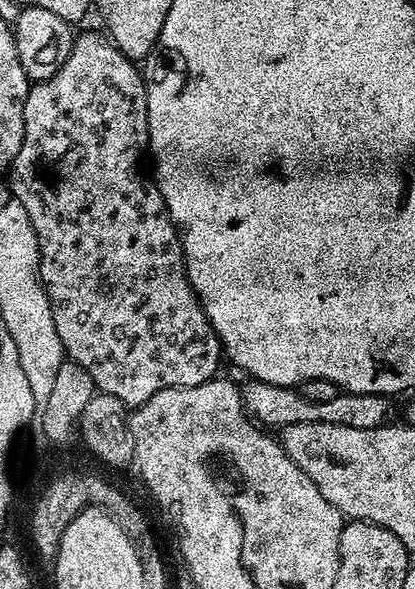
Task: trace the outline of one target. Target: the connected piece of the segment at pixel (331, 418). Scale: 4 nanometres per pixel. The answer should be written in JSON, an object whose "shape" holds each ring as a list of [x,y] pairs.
{"shape":[[[256,378],[247,380],[246,383],[241,388],[244,409],[253,420],[270,429],[281,429],[294,423],[328,422],[368,430],[370,427],[385,424],[389,418],[387,417],[389,398],[383,394],[342,391],[329,402],[314,403],[293,386],[270,384]]]}

